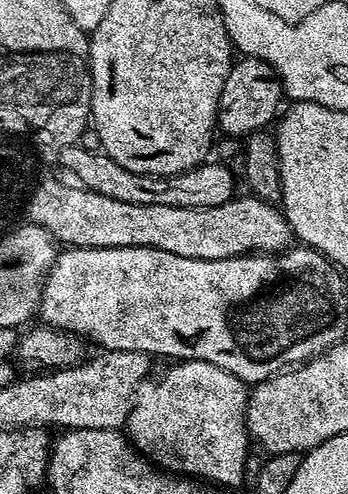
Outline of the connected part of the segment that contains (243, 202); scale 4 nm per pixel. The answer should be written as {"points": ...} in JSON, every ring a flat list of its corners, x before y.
{"points":[[50,178,43,180,28,219,35,226,46,229,60,245,153,247,178,257,229,259,239,255,286,251,294,243,292,227,283,210,277,204,267,203,248,193,226,201,226,205,195,211,174,205,134,205,130,201,114,201,114,197,102,197,102,193,90,191,87,187,67,187]]}

